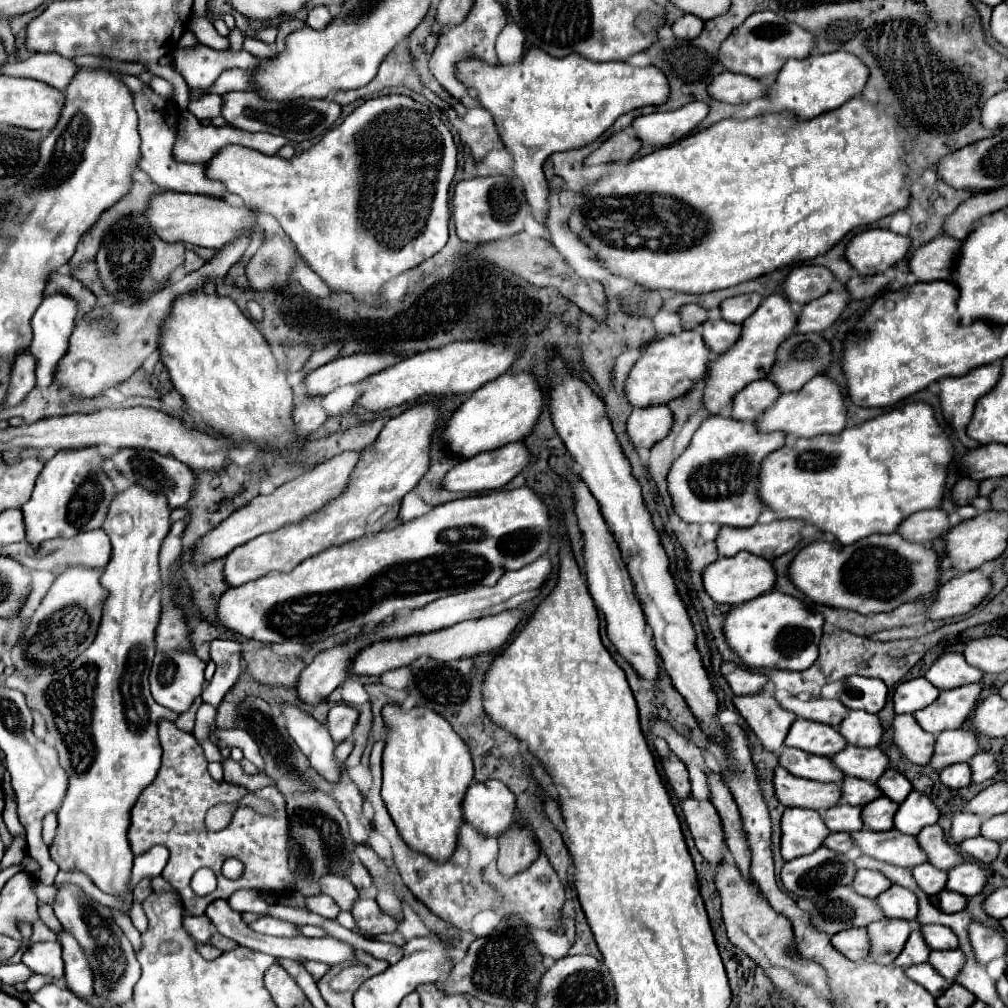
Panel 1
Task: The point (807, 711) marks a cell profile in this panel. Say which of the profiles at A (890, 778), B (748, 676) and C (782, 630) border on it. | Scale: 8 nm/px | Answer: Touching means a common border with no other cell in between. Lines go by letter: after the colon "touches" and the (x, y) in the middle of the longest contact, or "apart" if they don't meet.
A: apart
B: apart
C: apart

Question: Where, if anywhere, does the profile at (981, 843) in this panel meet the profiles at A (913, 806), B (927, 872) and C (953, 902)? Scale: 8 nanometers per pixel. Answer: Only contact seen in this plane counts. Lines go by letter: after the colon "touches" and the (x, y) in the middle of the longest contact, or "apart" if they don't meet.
A: apart
B: apart
C: apart

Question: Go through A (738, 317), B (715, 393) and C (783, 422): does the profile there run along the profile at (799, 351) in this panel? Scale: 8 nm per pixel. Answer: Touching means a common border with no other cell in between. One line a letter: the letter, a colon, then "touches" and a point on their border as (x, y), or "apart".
A: apart
B: touches (777, 352)
C: touches (803, 385)

